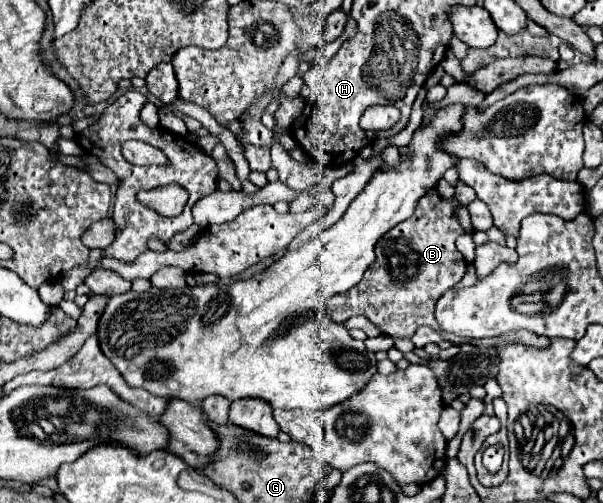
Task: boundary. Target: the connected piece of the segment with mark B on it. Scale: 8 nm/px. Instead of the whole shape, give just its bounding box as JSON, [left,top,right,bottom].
[327,192,465,338]

